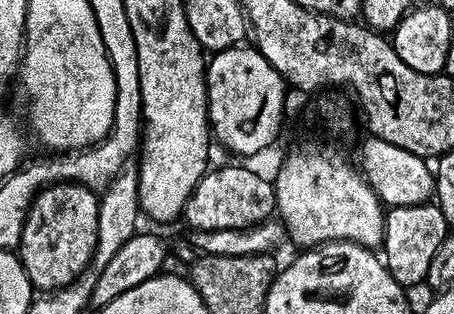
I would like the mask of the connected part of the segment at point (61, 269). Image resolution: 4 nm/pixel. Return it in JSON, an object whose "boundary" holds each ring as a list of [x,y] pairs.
{"boundary":[[[75,182],[49,183],[32,199],[20,235],[18,255],[37,293],[56,292],[89,271],[88,264],[90,268],[98,242],[99,209],[97,193]]]}

